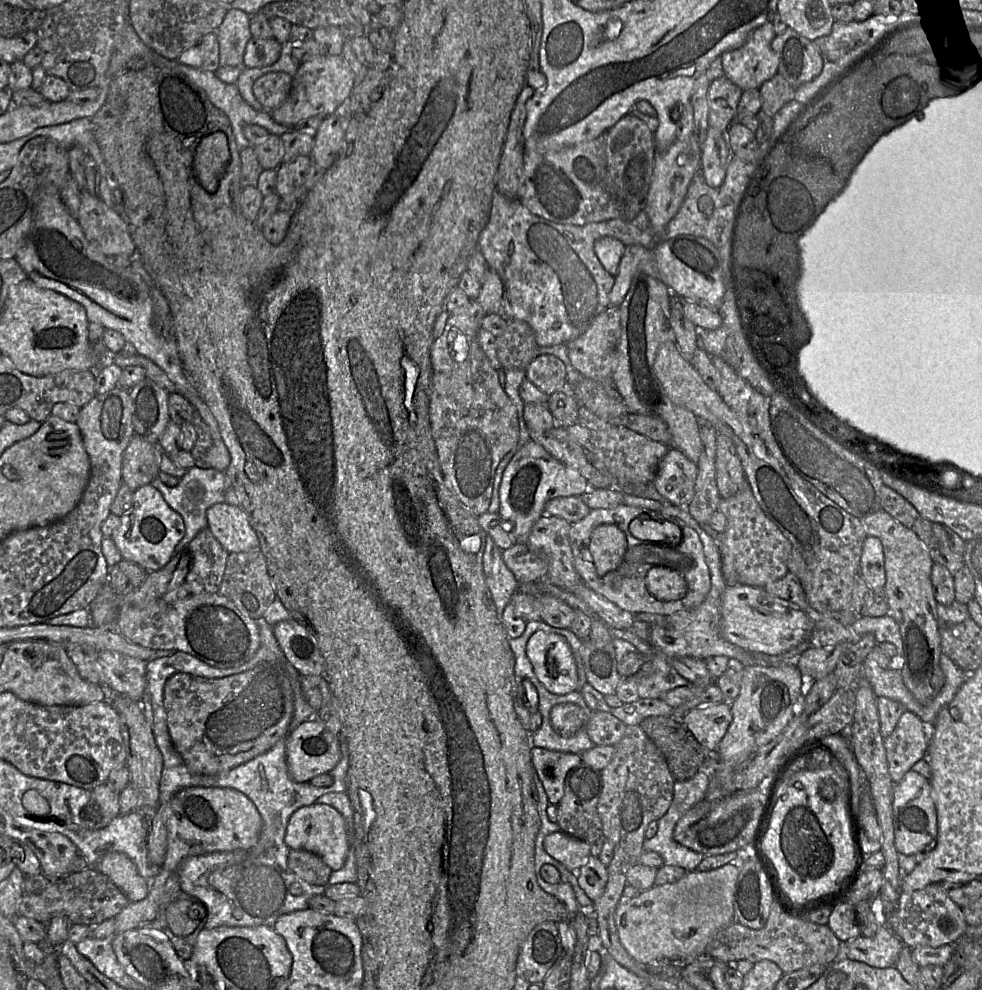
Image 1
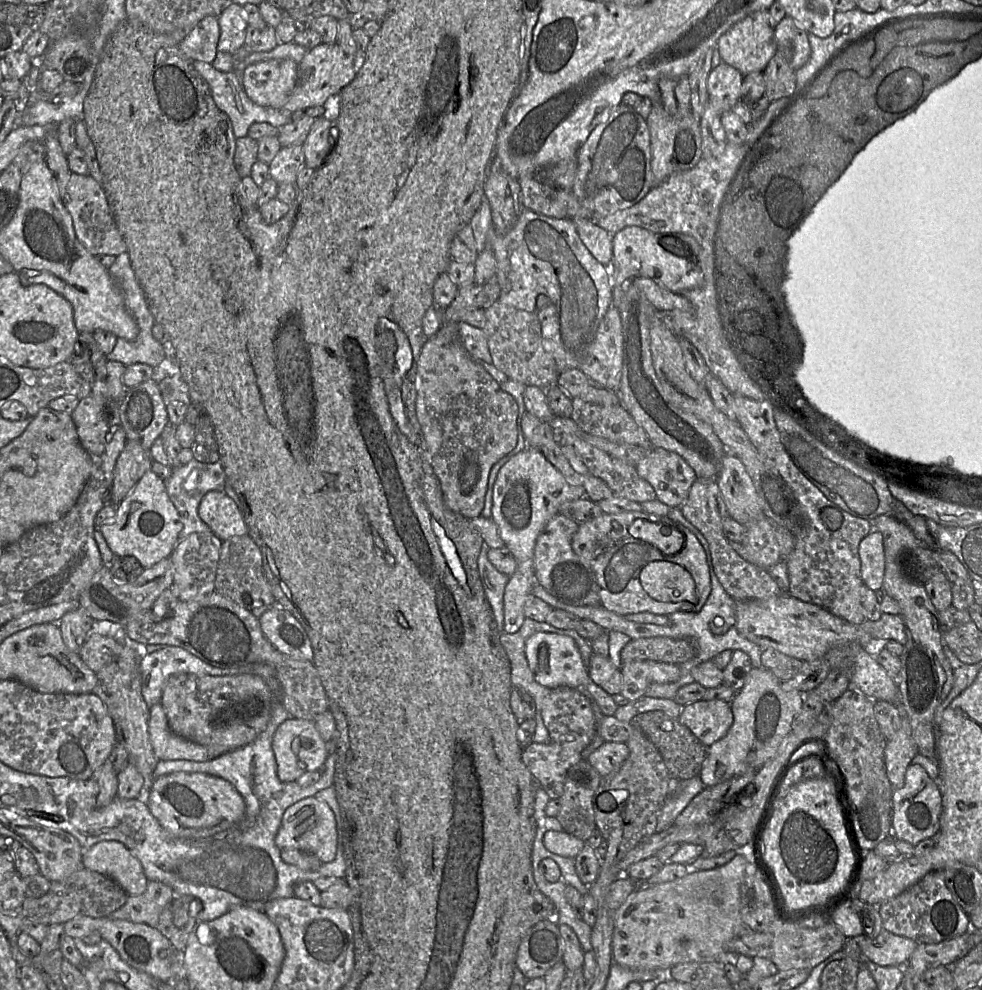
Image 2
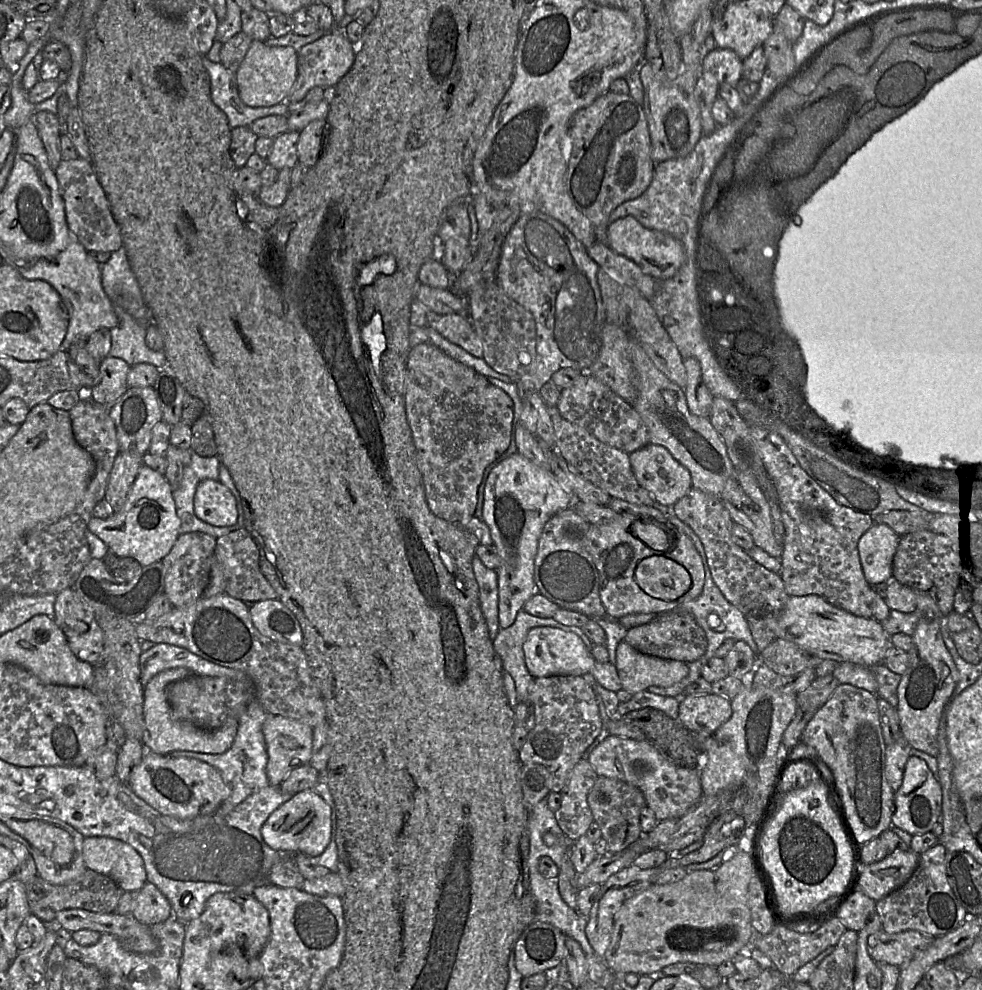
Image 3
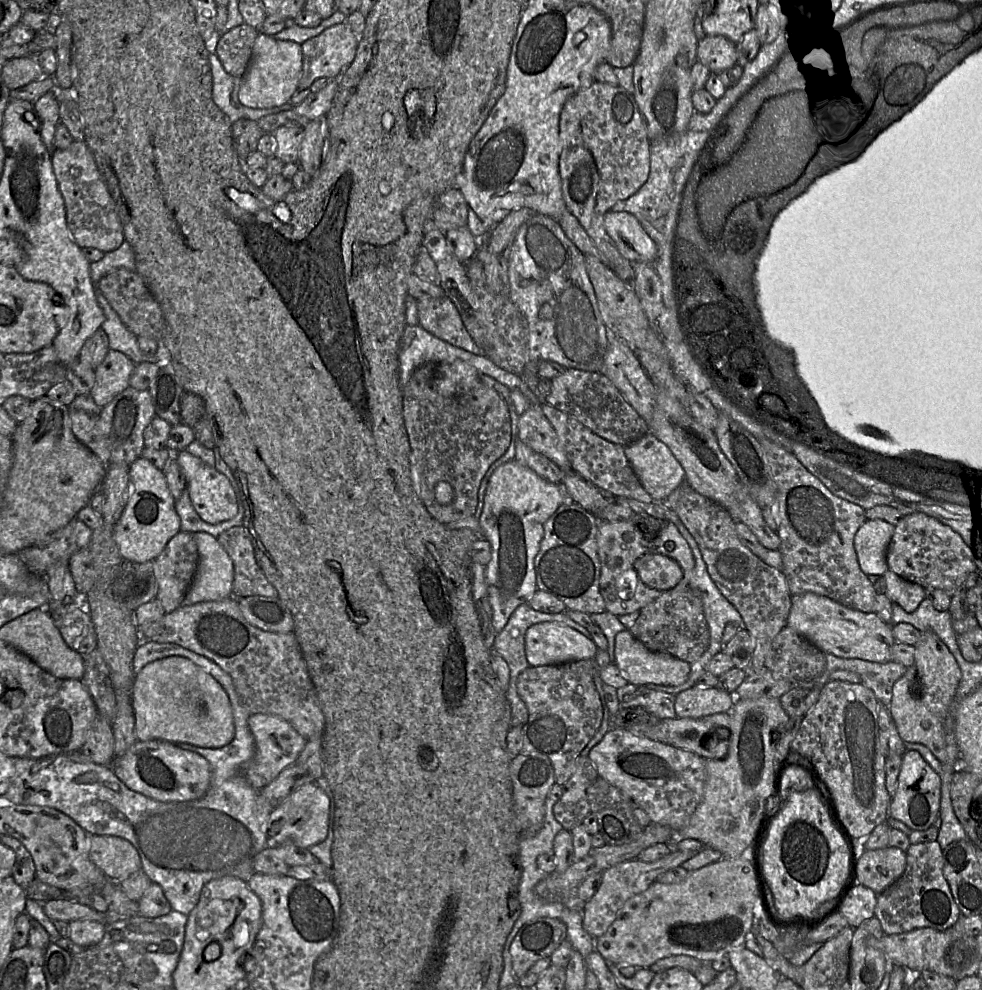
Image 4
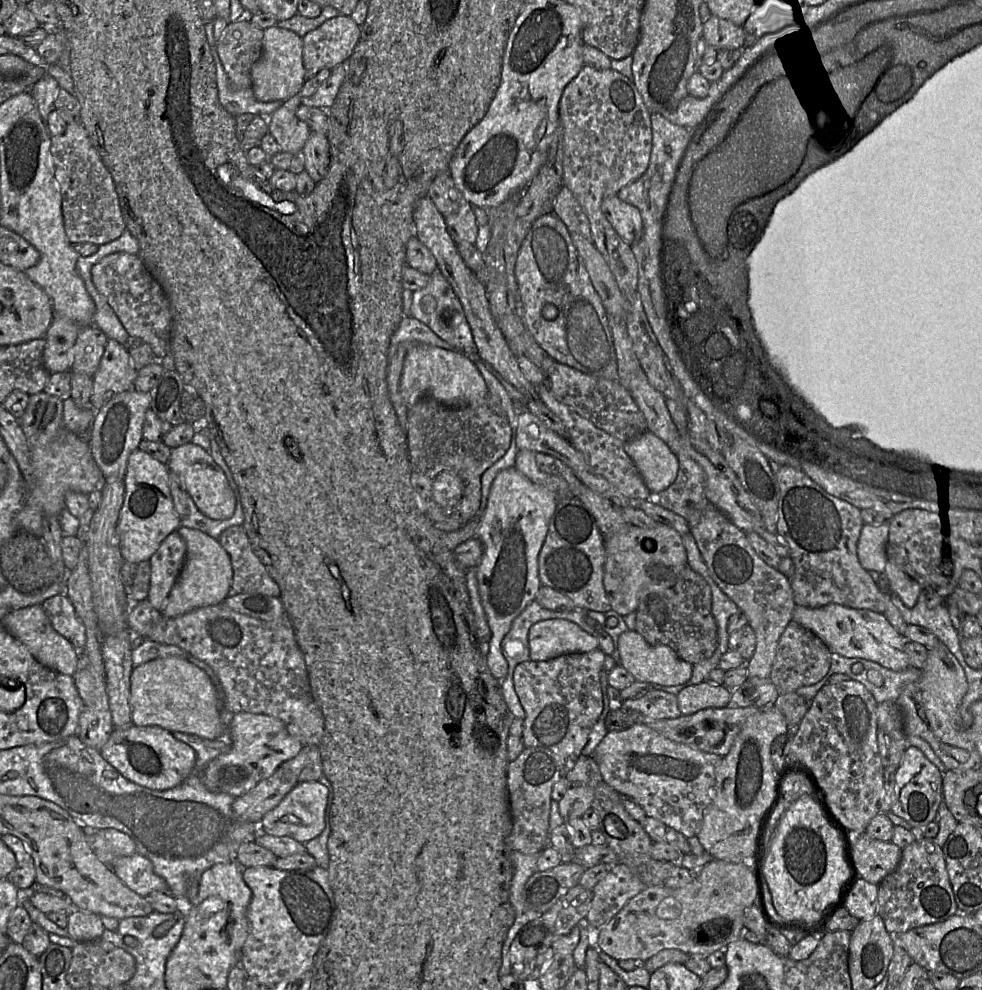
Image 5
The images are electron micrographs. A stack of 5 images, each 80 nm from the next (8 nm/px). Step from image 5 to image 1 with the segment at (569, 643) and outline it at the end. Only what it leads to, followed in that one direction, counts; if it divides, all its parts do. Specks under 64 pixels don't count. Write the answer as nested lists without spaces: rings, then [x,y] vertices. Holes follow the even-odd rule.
[[[538,631],[529,638],[526,651],[539,683],[548,691],[566,695],[578,690],[576,663],[565,637]]]

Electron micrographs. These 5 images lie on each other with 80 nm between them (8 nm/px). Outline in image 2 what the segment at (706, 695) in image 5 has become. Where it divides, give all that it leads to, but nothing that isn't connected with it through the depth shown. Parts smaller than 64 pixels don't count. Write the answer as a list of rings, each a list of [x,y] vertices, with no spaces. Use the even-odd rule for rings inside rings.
[[[699,700],[683,706],[679,722],[706,747],[723,738],[733,725],[731,703],[723,700]]]

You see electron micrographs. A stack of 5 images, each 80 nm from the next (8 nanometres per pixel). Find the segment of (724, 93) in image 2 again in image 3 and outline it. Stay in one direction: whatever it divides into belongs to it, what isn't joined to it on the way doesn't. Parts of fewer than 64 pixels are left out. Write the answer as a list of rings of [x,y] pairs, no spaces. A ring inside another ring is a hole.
[[[716,47],[704,57],[703,70],[713,74],[719,86],[735,87],[742,76],[742,59],[730,49]]]

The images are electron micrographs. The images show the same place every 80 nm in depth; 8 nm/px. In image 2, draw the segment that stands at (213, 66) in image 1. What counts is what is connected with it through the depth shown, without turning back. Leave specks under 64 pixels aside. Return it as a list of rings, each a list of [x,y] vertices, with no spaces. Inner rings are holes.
[[[217,16],[203,18],[179,44],[191,60],[212,64],[217,54],[220,28]]]

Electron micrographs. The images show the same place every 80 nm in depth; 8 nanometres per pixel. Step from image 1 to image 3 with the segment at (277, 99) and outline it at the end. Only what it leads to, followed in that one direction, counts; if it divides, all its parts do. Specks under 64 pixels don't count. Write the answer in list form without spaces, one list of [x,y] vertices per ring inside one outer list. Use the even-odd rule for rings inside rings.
[[[252,40],[242,61],[236,80],[239,97],[250,107],[270,107],[286,101],[298,73],[298,53],[290,46],[269,46],[266,42]]]

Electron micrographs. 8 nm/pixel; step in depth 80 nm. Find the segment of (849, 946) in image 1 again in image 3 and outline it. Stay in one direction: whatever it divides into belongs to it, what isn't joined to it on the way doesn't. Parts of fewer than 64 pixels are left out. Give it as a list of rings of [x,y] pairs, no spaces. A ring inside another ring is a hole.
[[[882,929],[870,935],[867,951],[877,963],[904,966],[915,954],[926,949],[934,937],[914,930],[889,934]]]

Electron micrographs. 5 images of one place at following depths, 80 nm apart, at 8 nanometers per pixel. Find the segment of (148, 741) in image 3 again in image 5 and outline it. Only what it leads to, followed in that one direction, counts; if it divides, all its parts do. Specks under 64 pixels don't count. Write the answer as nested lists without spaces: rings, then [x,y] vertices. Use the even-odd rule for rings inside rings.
[[[158,658],[133,667],[129,704],[132,723],[137,726],[160,726],[172,733],[183,732],[210,740],[227,731],[223,724],[220,695],[210,677],[204,670],[182,658]]]

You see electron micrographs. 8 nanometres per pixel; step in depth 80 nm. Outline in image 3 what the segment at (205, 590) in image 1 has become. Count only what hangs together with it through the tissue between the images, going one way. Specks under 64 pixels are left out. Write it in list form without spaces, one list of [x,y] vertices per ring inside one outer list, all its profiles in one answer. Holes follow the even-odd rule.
[[[202,532],[180,534],[171,551],[163,558],[164,594],[173,608],[189,606],[203,596],[210,581],[216,544],[215,538]]]

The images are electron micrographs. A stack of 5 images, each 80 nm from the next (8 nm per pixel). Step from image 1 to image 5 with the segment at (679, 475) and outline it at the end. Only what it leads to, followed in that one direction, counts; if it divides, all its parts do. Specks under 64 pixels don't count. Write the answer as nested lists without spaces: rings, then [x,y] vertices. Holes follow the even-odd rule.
[[[650,431],[625,442],[624,450],[655,497],[676,479],[679,462],[669,447]]]

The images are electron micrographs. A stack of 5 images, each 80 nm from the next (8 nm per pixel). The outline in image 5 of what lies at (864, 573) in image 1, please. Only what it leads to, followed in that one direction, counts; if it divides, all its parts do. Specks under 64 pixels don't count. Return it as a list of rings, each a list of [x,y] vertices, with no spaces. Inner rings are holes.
[[[888,522],[864,524],[857,541],[857,556],[864,570],[883,573],[887,563]]]

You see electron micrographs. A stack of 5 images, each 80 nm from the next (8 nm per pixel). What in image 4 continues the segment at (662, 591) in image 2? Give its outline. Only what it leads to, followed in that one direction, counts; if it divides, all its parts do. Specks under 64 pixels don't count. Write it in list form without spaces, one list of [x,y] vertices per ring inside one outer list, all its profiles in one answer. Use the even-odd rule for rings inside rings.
[[[646,554],[638,558],[634,568],[648,587],[668,591],[683,579],[683,570],[675,560],[660,554]]]

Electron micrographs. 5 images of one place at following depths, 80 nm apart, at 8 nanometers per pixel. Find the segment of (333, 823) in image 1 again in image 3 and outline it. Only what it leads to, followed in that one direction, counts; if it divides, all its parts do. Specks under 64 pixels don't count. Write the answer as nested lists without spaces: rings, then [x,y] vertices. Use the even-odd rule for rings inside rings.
[[[314,790],[295,793],[266,820],[262,829],[264,841],[278,852],[303,852],[319,856],[331,839],[331,808]]]

